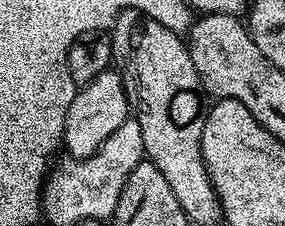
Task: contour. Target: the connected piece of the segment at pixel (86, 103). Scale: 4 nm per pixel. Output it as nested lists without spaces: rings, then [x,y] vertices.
[[[109,71],[90,79],[90,83],[79,86],[74,95],[74,103],[70,103],[70,111],[66,115],[63,148],[68,148],[67,156],[72,159],[93,157],[100,150],[102,143],[122,127],[122,123],[130,117],[130,98],[124,87],[124,79],[119,72]]]

